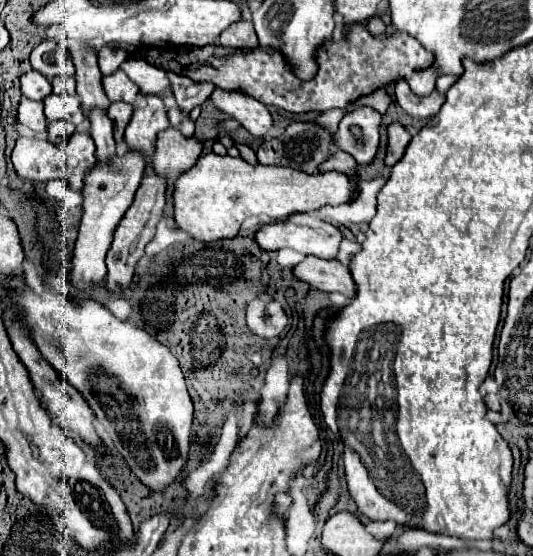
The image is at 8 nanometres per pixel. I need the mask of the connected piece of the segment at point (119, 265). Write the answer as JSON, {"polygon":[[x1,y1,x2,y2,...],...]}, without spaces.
{"polygon":[[149,170,143,176,143,182,135,194,133,204,129,206,123,220,119,222,115,236,113,236,113,244,107,252,107,270,109,270,107,272,107,288,111,292,119,292,129,286,137,260,145,254,147,242,155,236,155,226,163,218,163,208,165,208,165,190,167,190,165,184,167,184,167,180,163,176]]}

